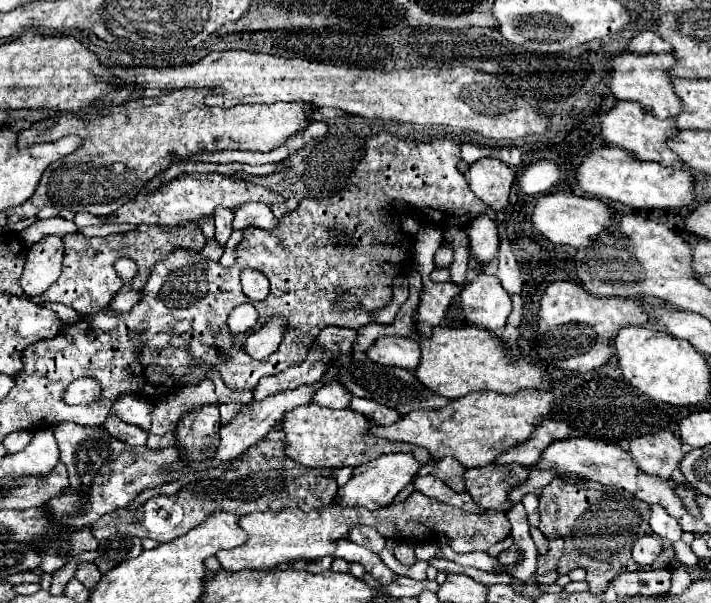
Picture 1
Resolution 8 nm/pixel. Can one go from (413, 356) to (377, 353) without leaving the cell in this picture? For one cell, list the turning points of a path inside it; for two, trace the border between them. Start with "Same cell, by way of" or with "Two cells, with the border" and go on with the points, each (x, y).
Same cell, by way of (395, 352)

